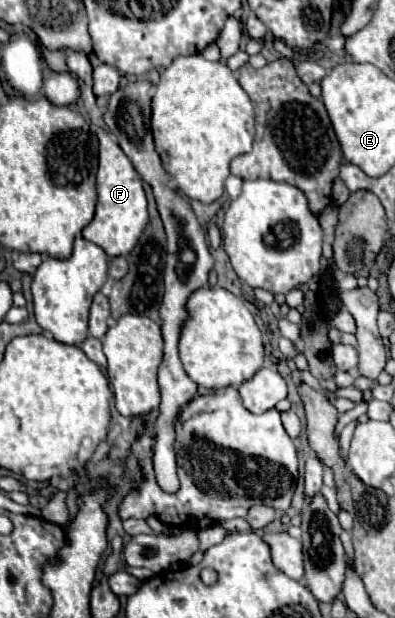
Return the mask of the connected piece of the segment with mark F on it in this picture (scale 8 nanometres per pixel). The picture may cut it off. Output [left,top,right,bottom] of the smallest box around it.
[82,129,148,257]

